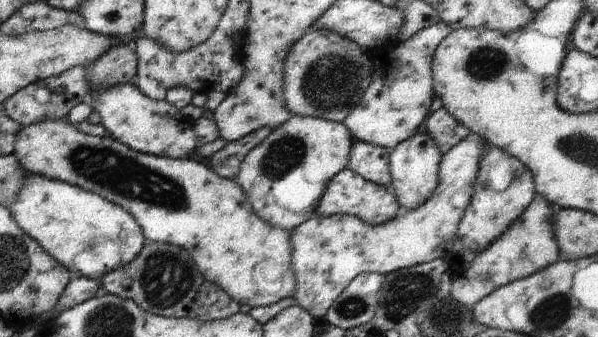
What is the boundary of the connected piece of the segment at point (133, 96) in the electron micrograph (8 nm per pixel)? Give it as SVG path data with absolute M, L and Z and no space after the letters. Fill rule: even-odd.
M134 83L115 85L115 87L95 90L91 88L87 102L100 117L100 124L111 137L127 147L157 157L171 159L200 159L197 148L201 147L193 122L183 116L178 108L164 99L152 100L145 97Z

